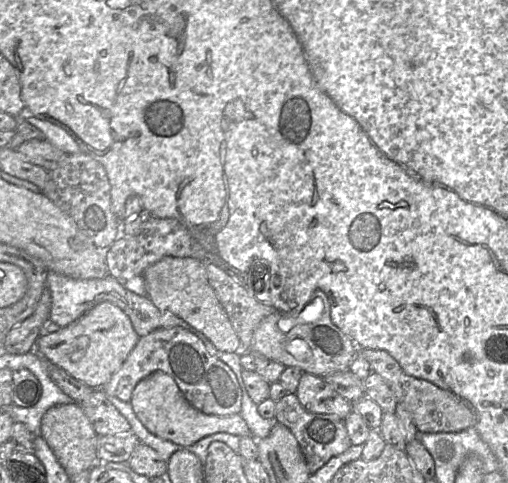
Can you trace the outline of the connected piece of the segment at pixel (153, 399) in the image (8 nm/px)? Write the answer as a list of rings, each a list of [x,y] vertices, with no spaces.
[[[161,371],[142,379],[135,386],[129,403],[147,430],[181,447],[189,447],[202,438],[216,433],[228,433],[239,437],[251,436],[251,431],[240,414],[209,415],[195,409],[186,400],[175,380]]]

